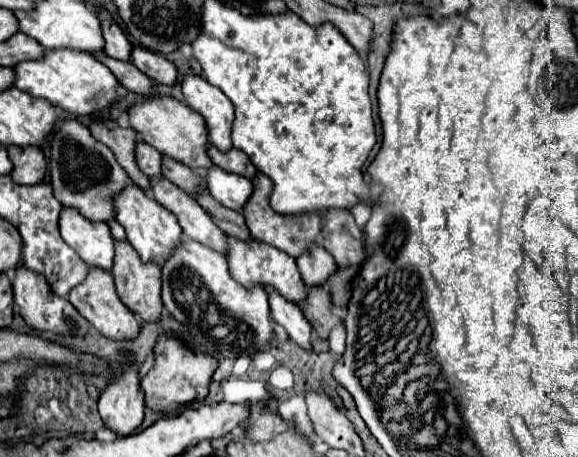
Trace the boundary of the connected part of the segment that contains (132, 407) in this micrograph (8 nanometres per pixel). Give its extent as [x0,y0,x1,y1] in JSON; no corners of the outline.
[98,368,144,436]

